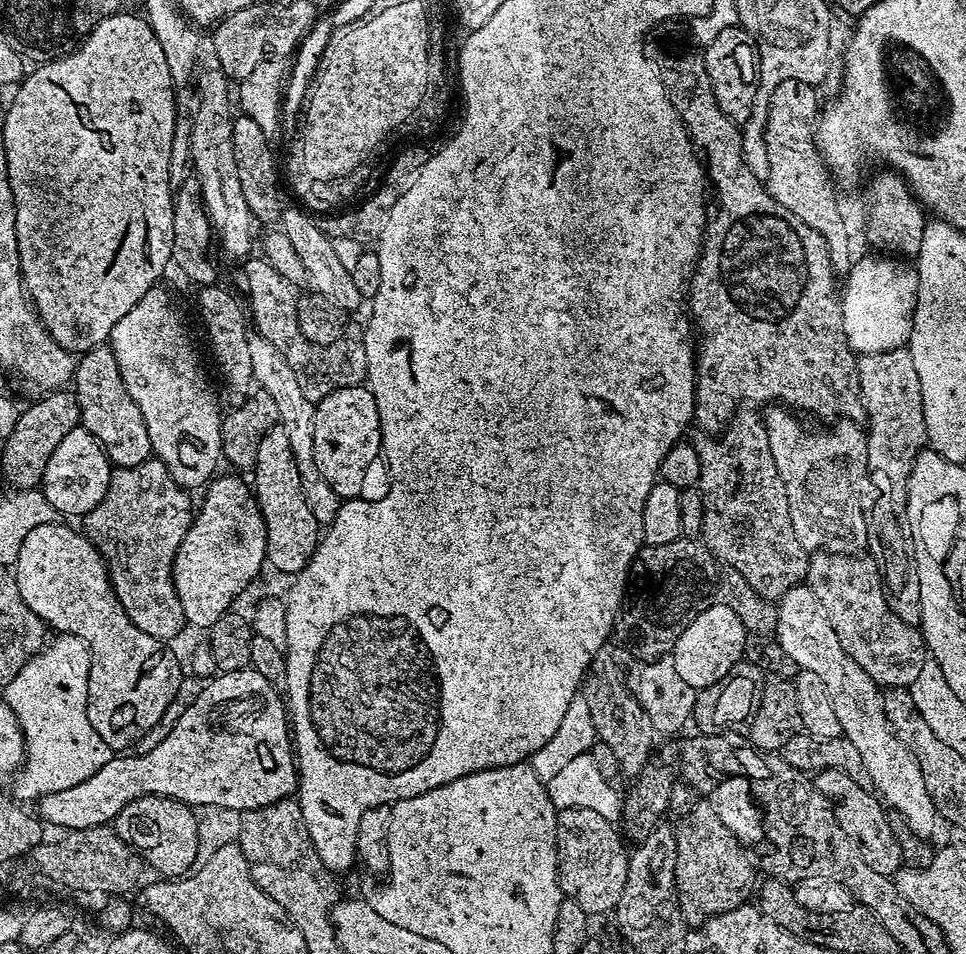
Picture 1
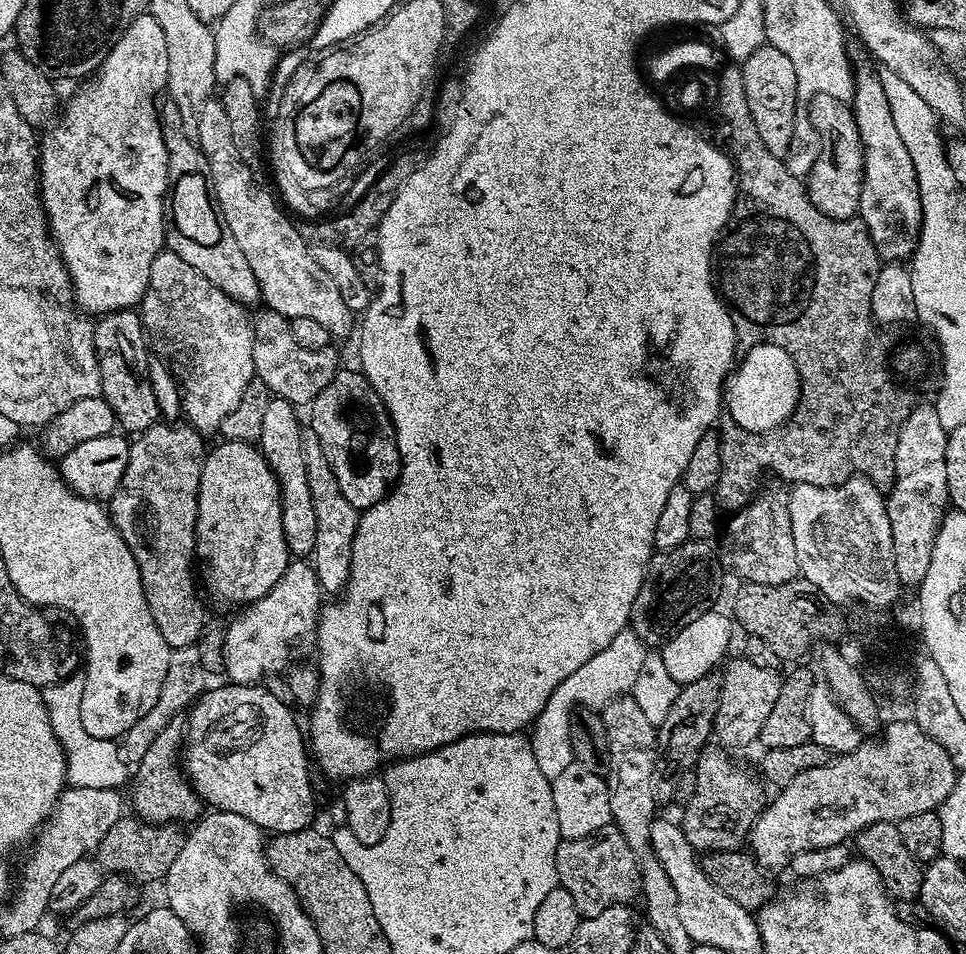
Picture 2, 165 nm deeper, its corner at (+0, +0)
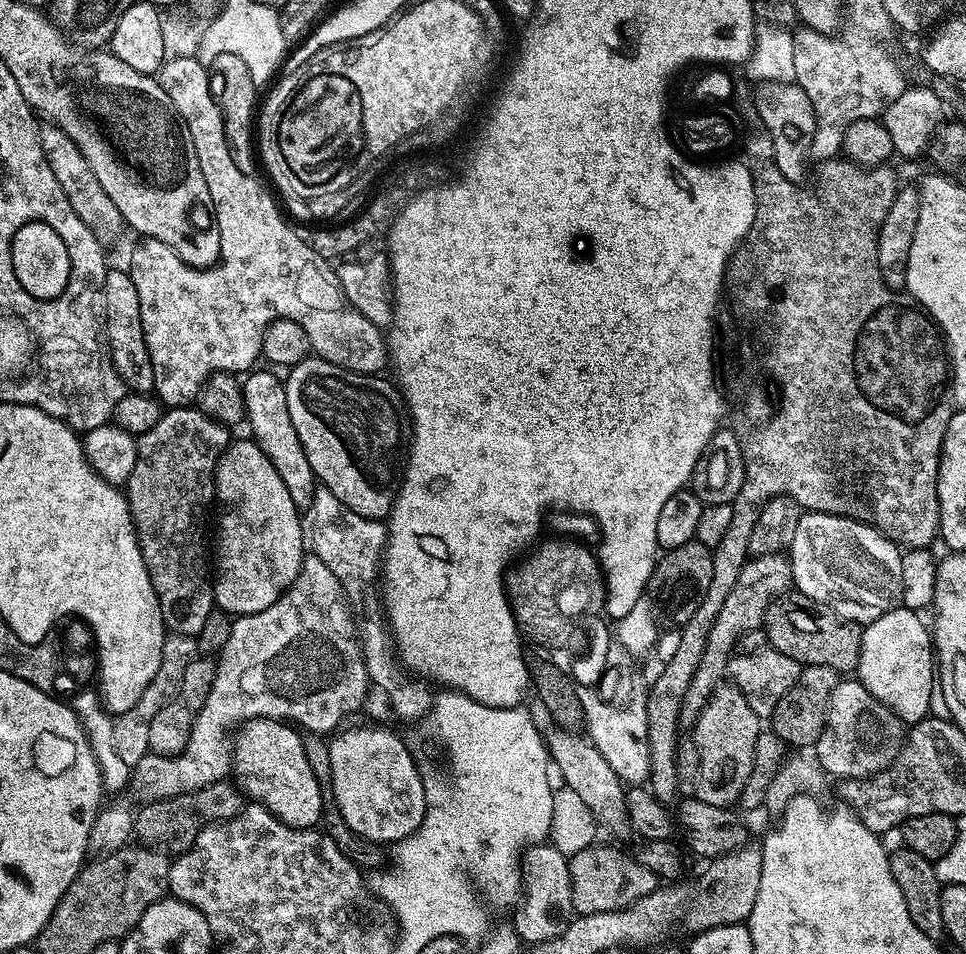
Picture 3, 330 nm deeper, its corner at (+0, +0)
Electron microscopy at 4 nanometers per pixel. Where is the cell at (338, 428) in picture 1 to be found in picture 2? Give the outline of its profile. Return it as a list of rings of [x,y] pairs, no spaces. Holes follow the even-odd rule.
[[[359,370],[353,372],[337,371],[336,376],[322,390],[322,394],[314,397],[310,405],[312,411],[312,424],[310,430],[318,434],[321,443],[322,454],[326,456],[326,462],[333,471],[334,478],[338,480],[338,487],[342,490],[342,496],[358,510],[363,510],[377,504],[383,496],[388,495],[395,485],[400,474],[400,451],[396,449],[396,441],[387,431],[376,425],[376,420],[368,412],[384,412],[382,398],[370,386],[370,382]]]

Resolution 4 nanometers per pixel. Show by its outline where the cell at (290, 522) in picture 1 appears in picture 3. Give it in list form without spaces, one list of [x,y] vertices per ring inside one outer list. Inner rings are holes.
[[[249,371],[242,380],[246,424],[252,427],[251,435],[257,446],[263,450],[266,458],[270,458],[270,462],[274,462],[274,470],[278,470],[286,490],[290,490],[294,506],[301,510],[311,509],[318,481],[314,470],[310,470],[310,462],[306,459],[306,450],[302,450],[302,442],[298,442],[294,422],[290,422],[290,406],[286,406],[284,380],[272,372],[256,371]]]

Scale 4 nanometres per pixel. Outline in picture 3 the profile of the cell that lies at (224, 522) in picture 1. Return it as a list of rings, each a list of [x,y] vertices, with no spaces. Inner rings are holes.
[[[233,439],[216,467],[216,500],[224,513],[220,516],[220,545],[214,548],[212,598],[219,611],[233,618],[258,614],[258,610],[274,606],[294,578],[298,578],[306,555],[306,528],[300,525],[301,509],[294,506],[294,498],[290,498],[290,490],[286,490],[278,470],[274,470],[274,462],[266,458],[255,439],[247,439]]]

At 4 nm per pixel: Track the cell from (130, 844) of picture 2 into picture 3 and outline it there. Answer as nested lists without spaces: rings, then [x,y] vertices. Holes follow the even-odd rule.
[[[222,779],[210,786],[202,786],[198,790],[169,800],[153,800],[145,803],[141,807],[144,809],[141,812],[139,809],[135,813],[134,836],[137,841],[145,845],[159,846],[169,853],[179,854],[194,846],[198,834],[202,834],[204,828],[208,828],[211,824],[218,824],[222,820],[234,818],[244,807],[246,807],[244,793],[236,787],[235,783]]]

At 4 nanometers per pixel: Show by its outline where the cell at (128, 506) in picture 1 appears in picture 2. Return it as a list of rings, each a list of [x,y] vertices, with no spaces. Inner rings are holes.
[[[158,422],[139,433],[128,445],[126,474],[106,504],[112,525],[138,562],[150,614],[154,614],[154,622],[171,649],[195,644],[206,623],[204,604],[196,593],[198,576],[192,573],[204,440],[187,422]]]

